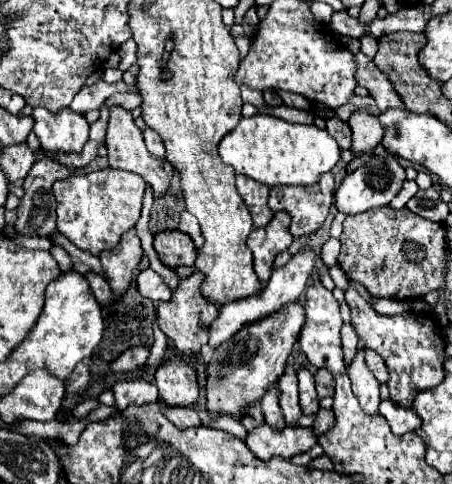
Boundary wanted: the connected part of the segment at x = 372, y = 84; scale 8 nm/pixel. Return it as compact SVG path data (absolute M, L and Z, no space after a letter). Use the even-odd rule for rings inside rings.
M363 52L355 54L355 78L359 86L369 90L379 112L385 112L389 108L403 108L403 102L399 94L393 90L389 78Z

